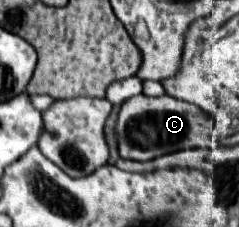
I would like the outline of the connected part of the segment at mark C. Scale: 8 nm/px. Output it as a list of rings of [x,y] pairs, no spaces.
[[[138,94],[122,102],[114,132],[116,132],[120,158],[146,162],[170,152],[210,146],[212,128],[214,128],[214,120],[210,120],[206,112],[202,112],[198,106],[190,102],[172,98],[166,94],[156,98]]]

